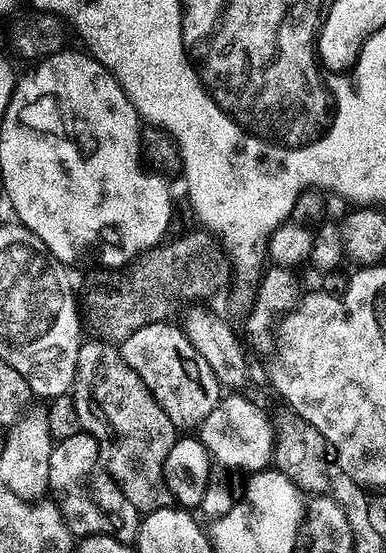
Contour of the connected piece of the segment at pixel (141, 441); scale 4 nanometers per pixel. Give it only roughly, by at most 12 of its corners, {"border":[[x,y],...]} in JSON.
{"border":[[83,339],[72,395],[140,514],[171,507],[174,423],[113,343]]}

